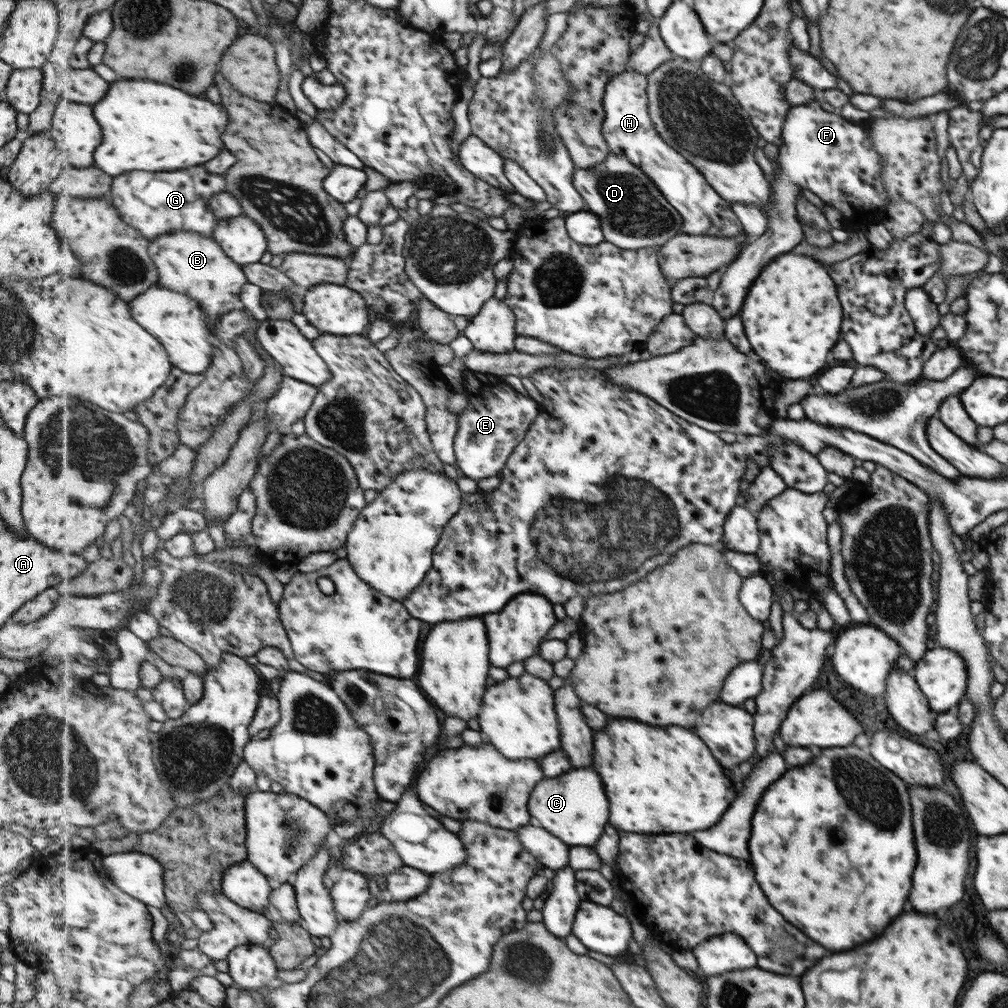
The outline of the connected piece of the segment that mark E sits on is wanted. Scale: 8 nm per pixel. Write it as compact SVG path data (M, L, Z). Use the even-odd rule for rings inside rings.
M462 369L462 378L464 386L464 396L468 400L467 406L458 414L460 418L459 430L456 434L456 465L466 474L467 477L478 481L480 478L489 478L497 476L508 464L509 457L516 450L516 446L524 440L528 430L532 428L537 417L540 416L540 404L535 402L529 396L517 392L513 386L509 386L502 377L490 374L472 371L471 369Z

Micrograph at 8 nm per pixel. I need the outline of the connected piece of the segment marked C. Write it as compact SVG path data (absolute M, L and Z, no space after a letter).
M575 768L565 776L547 778L533 790L529 804L533 818L541 822L541 827L553 832L570 846L595 846L609 824L609 798L601 774L595 768Z

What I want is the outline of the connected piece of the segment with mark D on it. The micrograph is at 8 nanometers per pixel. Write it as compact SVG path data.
M613 152L599 164L588 169L576 169L574 185L587 202L587 210L601 218L605 241L622 250L637 250L661 246L684 228L683 216L660 191L652 178L630 158Z

